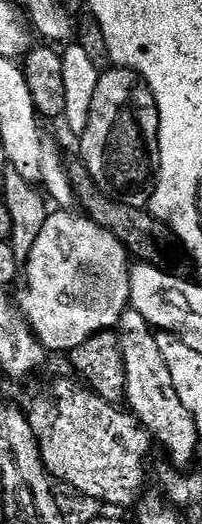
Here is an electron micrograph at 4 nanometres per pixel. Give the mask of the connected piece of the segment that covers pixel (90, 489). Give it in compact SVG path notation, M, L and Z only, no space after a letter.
M71 379L57 380L51 392L41 396L39 404L29 411L31 428L39 440L39 456L43 459L43 466L47 468L48 476L56 480L64 479L73 490L80 491L87 499L96 499L111 507L127 507L131 502L132 506L137 499L135 490L143 483L147 454L153 448L151 434L130 410L120 409L116 404L103 400L82 382L76 382Z

